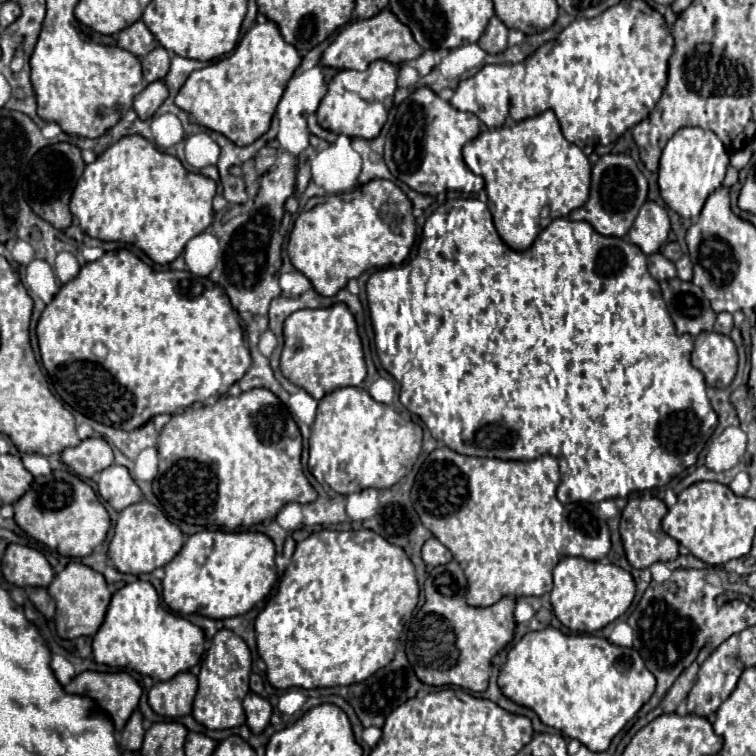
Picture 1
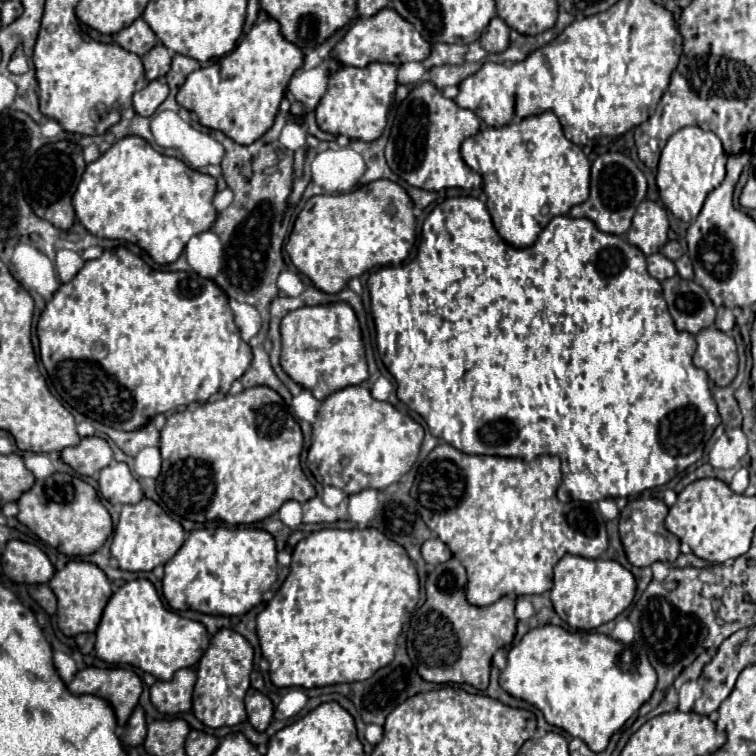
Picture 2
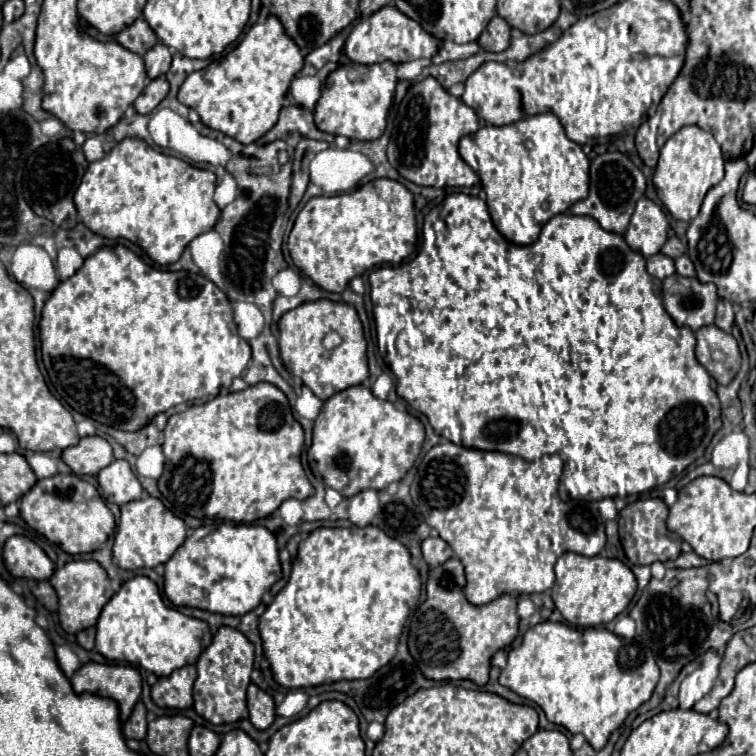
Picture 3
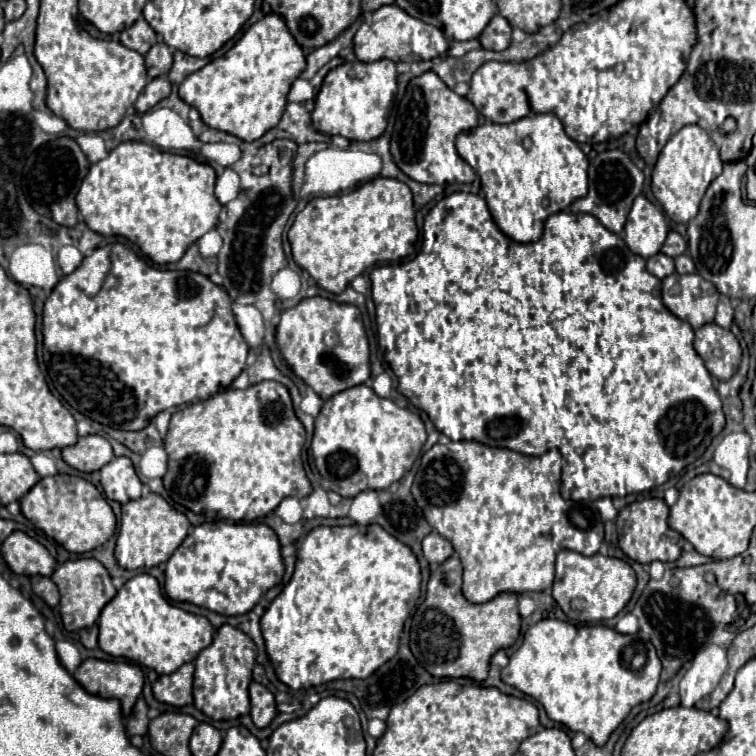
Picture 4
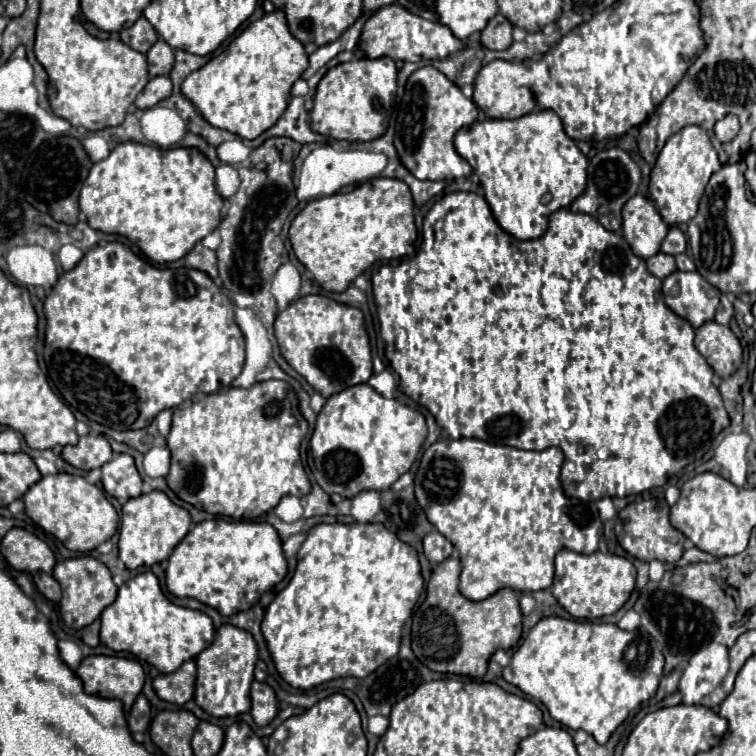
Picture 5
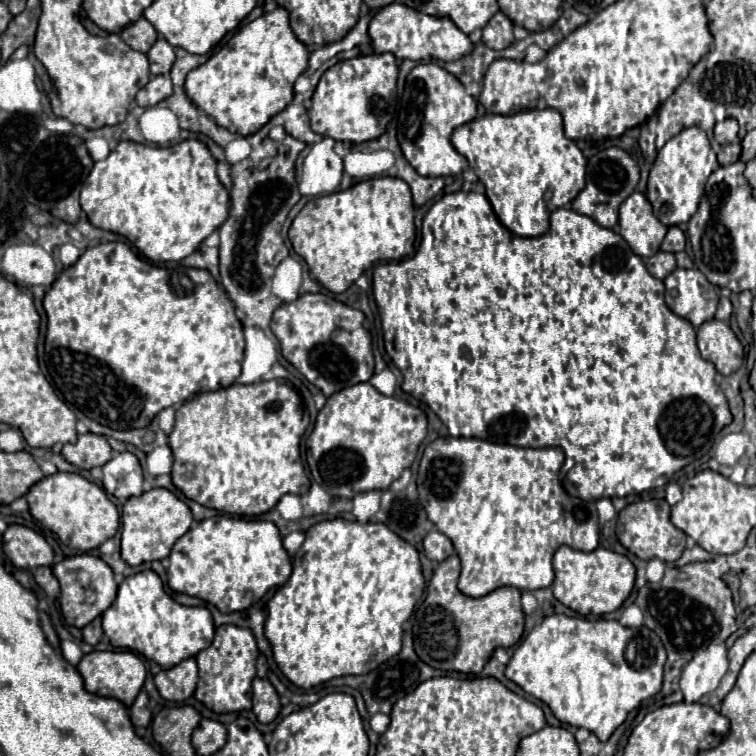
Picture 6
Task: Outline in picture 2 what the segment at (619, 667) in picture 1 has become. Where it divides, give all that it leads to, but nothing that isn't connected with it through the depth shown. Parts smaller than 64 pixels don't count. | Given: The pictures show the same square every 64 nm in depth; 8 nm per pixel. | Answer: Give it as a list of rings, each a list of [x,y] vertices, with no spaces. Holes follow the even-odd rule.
[[[546,624],[528,630],[520,644],[508,652],[508,666],[500,672],[500,686],[508,694],[536,706],[548,724],[566,730],[570,736],[582,738],[594,752],[602,752],[608,746],[610,736],[652,696],[656,688],[656,670],[646,652],[634,644],[620,644],[594,630],[570,632],[562,626]]]

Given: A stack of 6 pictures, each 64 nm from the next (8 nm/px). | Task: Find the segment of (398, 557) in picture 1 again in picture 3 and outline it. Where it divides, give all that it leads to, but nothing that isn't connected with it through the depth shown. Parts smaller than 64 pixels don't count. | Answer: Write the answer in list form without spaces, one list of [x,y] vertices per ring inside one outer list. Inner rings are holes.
[[[376,526],[316,528],[300,542],[286,586],[260,616],[258,628],[274,680],[284,688],[310,688],[338,680],[370,678],[394,658],[398,636],[418,596],[420,574],[412,564],[408,548],[392,540],[384,530]]]

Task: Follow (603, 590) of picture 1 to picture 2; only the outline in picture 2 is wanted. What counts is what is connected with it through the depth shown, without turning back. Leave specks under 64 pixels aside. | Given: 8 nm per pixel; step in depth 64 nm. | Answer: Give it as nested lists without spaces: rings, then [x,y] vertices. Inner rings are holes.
[[[566,554],[554,566],[554,588],[550,592],[554,610],[574,630],[594,630],[600,624],[614,620],[634,600],[636,580],[630,570],[614,560],[590,560]]]

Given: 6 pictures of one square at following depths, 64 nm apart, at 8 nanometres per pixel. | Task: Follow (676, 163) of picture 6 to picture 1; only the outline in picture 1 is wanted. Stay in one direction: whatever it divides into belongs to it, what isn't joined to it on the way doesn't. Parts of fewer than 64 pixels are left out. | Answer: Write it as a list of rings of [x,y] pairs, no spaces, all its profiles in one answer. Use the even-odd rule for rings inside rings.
[[[680,128],[662,150],[659,160],[658,186],[665,205],[682,218],[696,220],[706,198],[722,186],[728,168],[728,152],[712,130]]]

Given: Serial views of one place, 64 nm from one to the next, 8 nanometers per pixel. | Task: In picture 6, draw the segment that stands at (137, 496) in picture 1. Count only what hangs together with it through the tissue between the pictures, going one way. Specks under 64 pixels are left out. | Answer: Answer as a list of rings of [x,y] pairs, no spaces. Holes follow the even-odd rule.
[[[130,452],[116,454],[108,464],[102,466],[102,484],[104,490],[116,496],[120,502],[126,502],[130,496],[140,496],[142,490],[142,466],[138,458]]]

